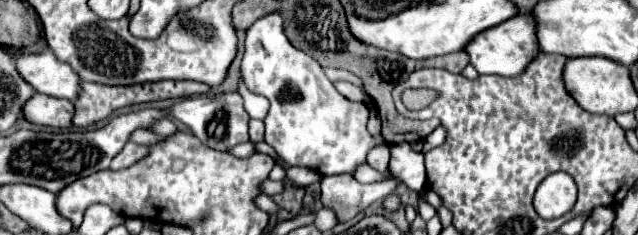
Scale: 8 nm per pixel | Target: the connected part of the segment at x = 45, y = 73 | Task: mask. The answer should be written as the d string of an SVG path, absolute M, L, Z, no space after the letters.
M49 50L19 56L17 70L41 94L75 100L81 92L81 78L77 78L77 72Z

